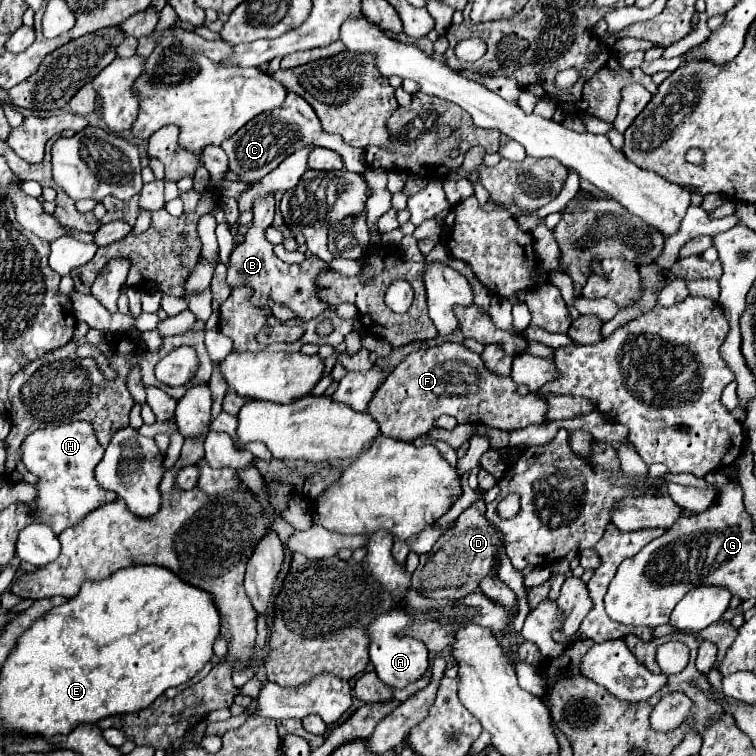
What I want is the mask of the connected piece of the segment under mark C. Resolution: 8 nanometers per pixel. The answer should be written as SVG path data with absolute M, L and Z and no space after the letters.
M288 93L286 101L280 107L276 107L268 113L260 113L260 117L254 117L252 121L248 121L248 125L238 129L238 133L234 133L230 139L226 139L220 147L228 155L228 169L234 171L242 183L252 185L252 183L260 181L264 175L268 175L272 169L276 169L284 161L284 157L288 157L296 147L300 149L300 145L308 145L308 141L312 141L312 145L330 147L332 151L340 153L348 171L364 173L364 169L366 169L364 151L354 149L352 145L344 143L340 139L340 135L324 133L314 109L296 93Z

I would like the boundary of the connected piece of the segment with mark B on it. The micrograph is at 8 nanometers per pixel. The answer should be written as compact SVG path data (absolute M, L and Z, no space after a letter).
M266 197L264 201L256 201L254 219L252 219L252 225L248 227L248 231L246 231L246 239L230 255L226 283L232 289L250 287L252 289L250 303L256 305L258 309L262 309L266 315L268 313L272 315L272 309L268 307L268 301L274 299L276 303L282 303L282 305L290 307L296 313L296 317L300 317L302 321L310 321L330 307L328 303L324 303L318 297L318 287L316 287L318 275L324 273L328 269L328 265L316 255L310 255L302 263L296 263L296 265L280 261L272 251L274 245L264 235L266 229L272 225L272 221L274 221L274 197Z

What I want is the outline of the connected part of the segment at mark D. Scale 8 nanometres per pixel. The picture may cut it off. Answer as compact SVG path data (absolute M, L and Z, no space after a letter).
M476 501L456 519L454 527L440 535L430 553L420 555L420 565L412 573L412 587L430 599L462 599L474 593L480 581L492 573L502 545L502 533L484 515L484 501Z

